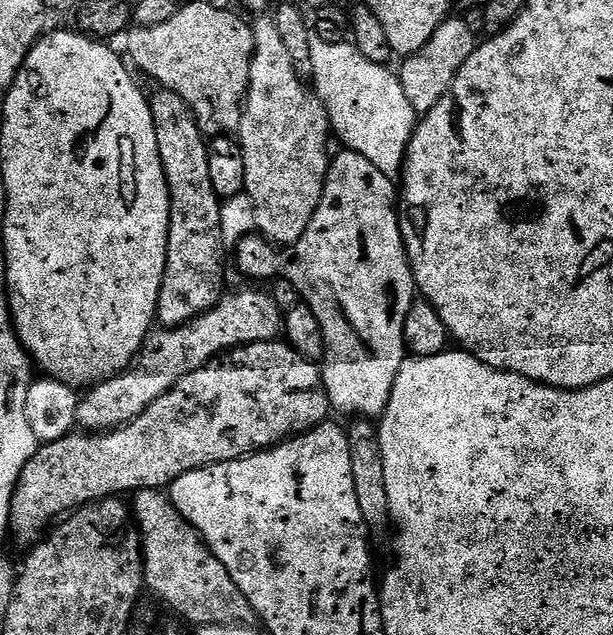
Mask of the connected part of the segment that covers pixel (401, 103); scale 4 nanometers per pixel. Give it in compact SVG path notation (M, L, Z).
M311 36L311 63L313 75L312 88L317 98L325 105L329 116L330 130L342 141L345 149L363 154L387 179L395 183L400 182L401 170L405 168L405 152L414 129L417 128L419 114L411 107L407 95L403 95L403 83L396 72L392 73L389 65L371 63L371 59L363 59L357 46L348 40L339 43L327 43L327 39Z

